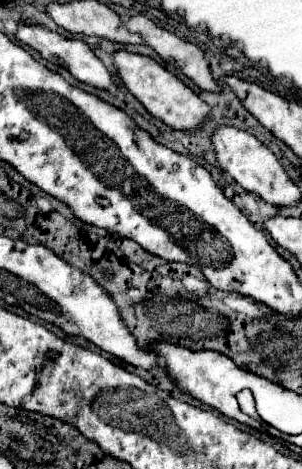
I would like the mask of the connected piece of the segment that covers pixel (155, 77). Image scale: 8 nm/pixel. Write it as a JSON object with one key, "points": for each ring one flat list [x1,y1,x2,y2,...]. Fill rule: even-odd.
{"points":[[117,50,113,54,113,66,125,88,147,108,147,112,171,128,177,130,193,130,197,128,209,114,209,106,191,90,187,88,175,74,159,66,153,58,133,54,127,50]]}

